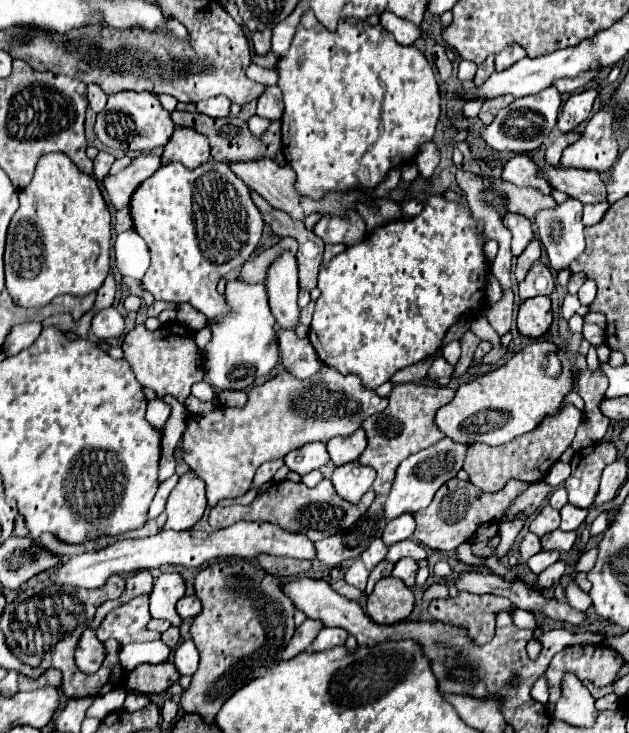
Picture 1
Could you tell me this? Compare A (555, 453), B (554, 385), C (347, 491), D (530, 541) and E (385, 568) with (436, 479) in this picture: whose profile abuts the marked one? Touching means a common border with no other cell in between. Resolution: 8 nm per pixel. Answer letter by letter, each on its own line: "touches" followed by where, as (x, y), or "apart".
A: touches (465, 455)
B: touches (455, 441)
C: apart
D: apart
E: apart

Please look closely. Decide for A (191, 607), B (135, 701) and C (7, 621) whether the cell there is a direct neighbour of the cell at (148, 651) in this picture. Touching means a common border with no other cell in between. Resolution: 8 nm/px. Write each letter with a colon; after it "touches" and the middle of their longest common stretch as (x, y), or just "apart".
A: apart
B: apart
C: touches (118, 661)

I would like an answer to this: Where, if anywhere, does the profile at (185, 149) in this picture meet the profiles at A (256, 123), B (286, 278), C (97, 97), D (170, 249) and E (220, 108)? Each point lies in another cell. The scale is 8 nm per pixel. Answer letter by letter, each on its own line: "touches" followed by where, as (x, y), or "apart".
A: apart
B: apart
C: touches (170, 137)
D: touches (185, 165)
E: apart

